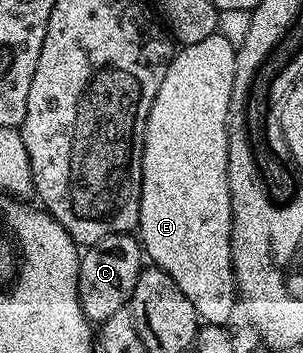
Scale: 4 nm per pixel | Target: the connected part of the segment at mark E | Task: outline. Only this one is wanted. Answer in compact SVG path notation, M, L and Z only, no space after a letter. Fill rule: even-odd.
M215 32L206 39L191 45L183 45L171 56L168 71L164 71L164 83L160 83L160 91L156 91L156 99L150 108L150 114L146 120L146 134L144 135L144 147L142 148L142 190L140 191L140 219L136 230L140 238L141 248L145 256L150 257L155 266L163 269L171 279L188 295L188 303L198 312L199 318L207 325L227 324L226 320L234 313L234 304L240 301L240 290L234 284L234 268L232 267L232 199L228 187L228 107L232 99L232 79L236 79L236 46L228 43L224 35Z

